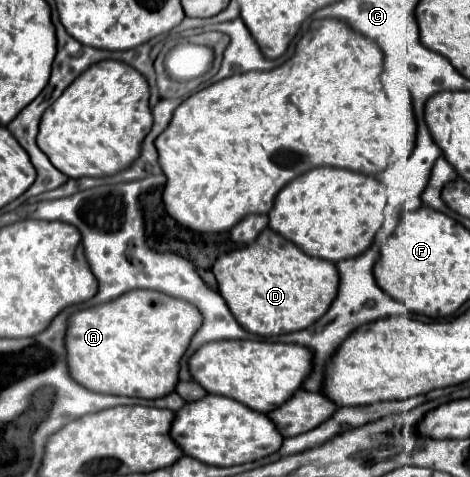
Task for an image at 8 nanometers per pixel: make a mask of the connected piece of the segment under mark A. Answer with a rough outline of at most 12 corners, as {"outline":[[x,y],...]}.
{"outline":[[156,290],[78,310],[70,376],[148,400],[178,384],[202,314]]}

